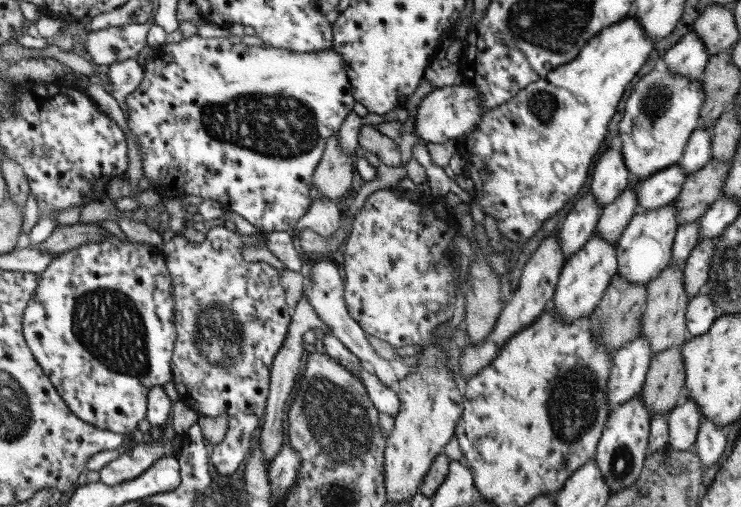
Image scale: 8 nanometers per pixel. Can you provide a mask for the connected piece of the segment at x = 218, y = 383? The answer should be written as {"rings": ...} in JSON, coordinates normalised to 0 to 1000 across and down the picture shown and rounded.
{"rings":[[[286,440],[281,444],[277,456],[274,477],[255,479],[246,462],[228,460],[220,479],[219,501],[224,521],[224,531],[231,554],[231,584],[233,590],[235,607],[235,649],[238,669],[235,671],[235,684],[232,690],[232,704],[229,710],[229,728],[232,738],[232,755],[239,771],[242,793],[247,793],[252,805],[258,805],[267,819],[287,821],[304,821],[306,826],[306,844],[302,862],[298,872],[291,878],[286,878],[285,897],[282,907],[290,921],[290,927],[301,939],[310,937],[316,927],[324,925],[325,911],[328,911],[337,895],[337,886],[341,880],[339,870],[341,864],[341,852],[347,848],[350,830],[352,828],[352,817],[356,815],[359,803],[359,785],[362,779],[363,763],[363,724],[367,716],[371,696],[379,686],[382,671],[385,671],[385,657],[387,655],[389,639],[391,637],[391,623],[385,609],[385,590],[382,580],[382,568],[377,562],[377,542],[368,527],[354,515],[344,515],[344,519],[333,519],[327,513],[325,499],[327,489],[332,485],[345,485],[348,479],[347,464],[327,464],[325,460],[306,454],[297,440]]]}

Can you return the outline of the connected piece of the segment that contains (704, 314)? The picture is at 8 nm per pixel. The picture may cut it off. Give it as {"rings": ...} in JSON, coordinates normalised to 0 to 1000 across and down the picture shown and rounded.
{"rings":[[[943,576],[928,592],[924,609],[924,643],[927,655],[937,665],[954,655],[954,649],[965,629],[969,600],[953,578]]]}

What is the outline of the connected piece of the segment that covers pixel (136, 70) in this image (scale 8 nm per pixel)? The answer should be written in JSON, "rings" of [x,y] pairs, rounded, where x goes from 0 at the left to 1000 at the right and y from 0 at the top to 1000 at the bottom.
{"rings":[[[182,114],[152,122],[143,134],[143,150],[150,168],[151,189],[161,205],[169,237],[171,237],[174,217],[167,197],[177,179],[186,172],[189,158],[193,156],[193,134]]]}

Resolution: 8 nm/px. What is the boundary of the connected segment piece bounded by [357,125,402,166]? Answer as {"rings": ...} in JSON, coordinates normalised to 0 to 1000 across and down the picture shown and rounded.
{"rings":[[[487,249],[484,266],[482,266],[483,286],[491,300],[505,304],[511,320],[520,327],[541,327],[538,314],[538,288],[530,282],[530,276],[513,264],[506,249]]]}

